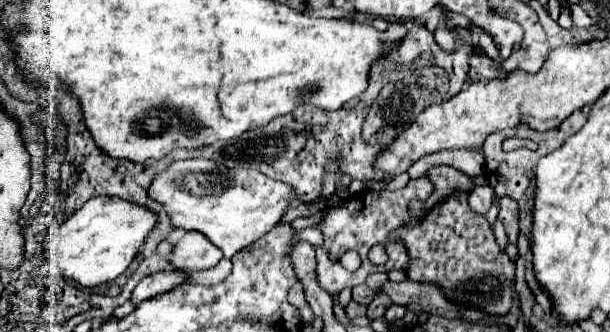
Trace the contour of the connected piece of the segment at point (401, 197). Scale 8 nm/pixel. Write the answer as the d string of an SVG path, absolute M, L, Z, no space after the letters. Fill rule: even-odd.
M422 175L418 179L410 179L406 187L398 189L398 191L388 191L388 189L380 189L380 191L364 191L364 193L358 193L356 197L344 201L342 205L336 205L336 207L330 207L326 211L326 215L322 217L322 221L316 225L316 229L322 231L324 235L324 241L322 245L312 245L314 251L316 251L316 279L318 279L318 285L330 293L330 297L336 297L340 295L342 289L352 289L356 285L362 285L366 281L368 275L374 273L374 265L368 261L368 251L370 247L374 245L384 245L386 251L388 251L388 263L384 265L386 269L400 269L400 271L406 271L408 265L410 265L410 255L408 255L408 249L402 241L390 241L388 235L390 231L394 229L400 229L400 227L406 227L406 229L414 229L416 225L420 225L420 221L424 219L426 213L418 215L418 217L412 217L410 215L410 201L426 201L430 199L434 193L434 183ZM346 251L358 251L360 253L360 259L362 259L362 267L356 271L356 273L348 273L340 261L332 261L332 257L340 259L340 255L344 255Z

